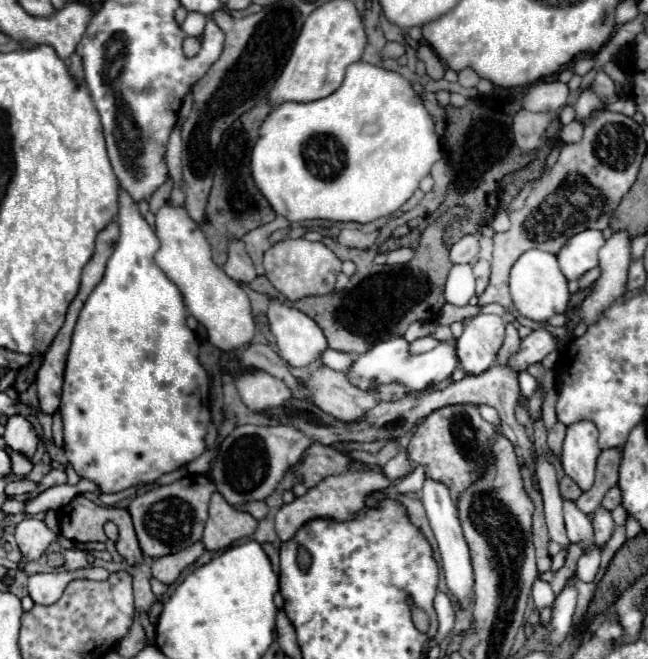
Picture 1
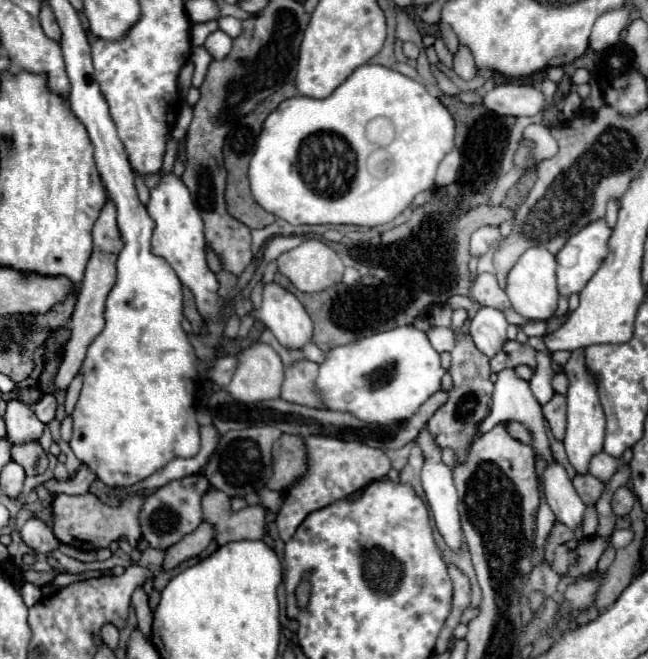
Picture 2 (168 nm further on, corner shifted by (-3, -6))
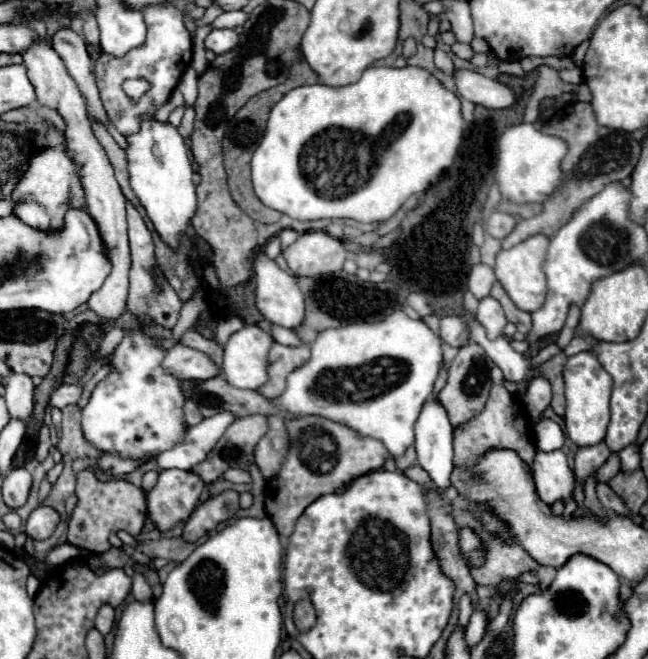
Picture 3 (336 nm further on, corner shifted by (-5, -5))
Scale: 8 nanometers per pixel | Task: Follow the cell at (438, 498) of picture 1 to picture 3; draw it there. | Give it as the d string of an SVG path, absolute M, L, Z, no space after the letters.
M437 400L425 402L417 422L415 422L415 450L419 466L429 474L433 486L443 492L451 488L451 472L453 472L453 426L445 414L445 408Z

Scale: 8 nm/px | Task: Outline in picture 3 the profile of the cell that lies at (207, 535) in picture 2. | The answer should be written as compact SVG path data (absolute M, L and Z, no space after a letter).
M227 490L225 494L211 496L209 500L201 502L197 510L191 514L191 518L185 522L183 528L183 540L197 542L207 532L215 530L221 522L227 522L235 516L239 510L239 494L233 490Z

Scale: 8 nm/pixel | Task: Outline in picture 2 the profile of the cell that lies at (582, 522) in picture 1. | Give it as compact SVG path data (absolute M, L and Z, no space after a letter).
M555 461L551 467L545 467L541 475L541 497L553 509L559 523L577 529L577 525L583 521L585 503L575 493L571 479L567 477L567 471L561 463Z

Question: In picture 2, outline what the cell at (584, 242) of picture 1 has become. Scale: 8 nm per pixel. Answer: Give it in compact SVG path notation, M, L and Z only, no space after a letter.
M597 219L595 223L589 223L587 227L583 227L583 231L577 231L575 235L571 235L571 239L567 239L563 249L555 255L555 257L559 257L559 261L557 261L559 295L569 297L573 293L579 293L587 285L587 281L595 275L595 271L601 267L603 259L607 257L609 237L611 237L611 227L607 225L605 219Z

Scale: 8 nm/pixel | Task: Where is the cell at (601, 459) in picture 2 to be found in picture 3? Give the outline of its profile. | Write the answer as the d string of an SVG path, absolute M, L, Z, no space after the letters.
M597 444L597 446L589 446L589 448L579 448L577 456L575 456L575 466L573 466L577 484L583 486L587 476L597 472L607 462L609 456L611 456L611 450L605 444Z

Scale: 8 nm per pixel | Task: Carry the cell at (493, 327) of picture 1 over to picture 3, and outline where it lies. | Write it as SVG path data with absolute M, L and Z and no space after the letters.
M489 296L483 298L479 302L479 310L477 310L477 316L475 318L483 324L483 328L487 330L487 336L491 340L503 336L503 330L505 330L507 320L505 320L505 314L503 314L501 304L497 300L493 300Z

